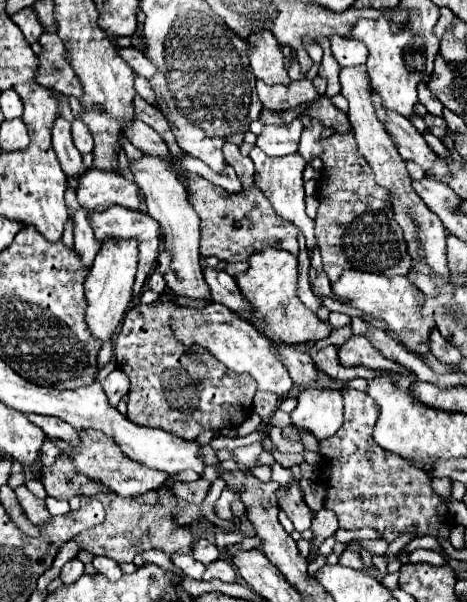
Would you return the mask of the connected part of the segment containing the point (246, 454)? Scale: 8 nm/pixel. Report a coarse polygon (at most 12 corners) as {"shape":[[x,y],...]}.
{"shape":[[260,443],[240,447],[234,451],[238,461],[246,467],[256,465],[262,453]]}

